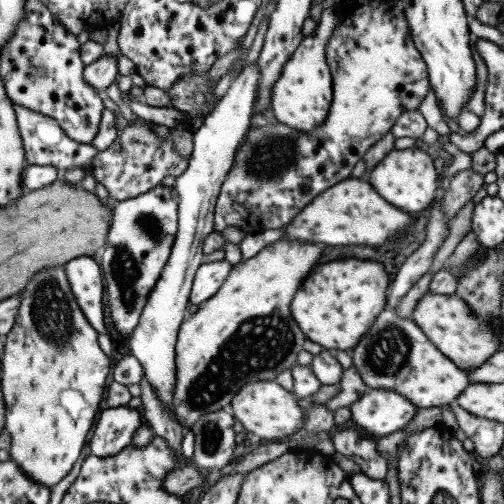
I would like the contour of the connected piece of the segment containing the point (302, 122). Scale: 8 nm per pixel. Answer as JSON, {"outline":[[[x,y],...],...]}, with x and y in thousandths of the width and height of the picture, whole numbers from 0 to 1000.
{"outline":[[[663,12],[641,18],[631,46],[615,73],[603,73],[575,119],[563,129],[556,155],[544,165],[538,187],[538,214],[560,246],[587,258],[617,262],[631,246],[645,242],[661,196],[661,159],[649,125],[647,105],[655,71],[671,46]]]}

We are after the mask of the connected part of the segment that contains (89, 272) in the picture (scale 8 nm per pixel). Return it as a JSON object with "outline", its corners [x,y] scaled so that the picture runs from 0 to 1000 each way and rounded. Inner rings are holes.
{"outline":[[[157,508],[137,516],[127,524],[127,536],[133,542],[133,554],[143,573],[143,583],[175,633],[175,639],[198,661],[214,663],[214,643],[206,641],[208,597],[202,595],[208,577],[208,554],[200,538],[200,528],[179,508]]]}

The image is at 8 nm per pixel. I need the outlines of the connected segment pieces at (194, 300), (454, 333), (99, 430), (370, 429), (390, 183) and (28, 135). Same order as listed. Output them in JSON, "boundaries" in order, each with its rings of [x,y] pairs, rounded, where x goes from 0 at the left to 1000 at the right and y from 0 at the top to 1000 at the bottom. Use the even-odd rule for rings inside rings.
{"boundaries":[[[[446,512],[440,518],[403,520],[393,530],[383,556],[375,603],[401,607],[421,591],[450,554],[462,528],[464,524],[456,524]]],[[[843,579],[821,613],[817,635],[841,657],[841,663],[917,734],[938,734],[956,726],[984,696],[992,696],[992,651],[954,637],[931,609],[931,603],[905,583],[865,583]]],[[[254,804],[206,813],[179,869],[181,903],[196,909],[234,903],[262,881],[266,859],[286,839],[274,813]]],[[[732,774],[694,806],[694,829],[722,863],[754,871],[806,849],[829,810],[778,776]]],[[[825,290],[806,296],[780,294],[748,327],[740,333],[730,361],[742,369],[742,377],[782,405],[786,413],[798,413],[806,421],[833,421],[849,413],[849,405],[865,389],[865,373],[875,369],[871,359],[873,329],[869,319],[861,319],[845,296]]],[[[26,202],[26,212],[32,220],[34,244],[38,246],[56,327],[113,329],[121,345],[133,333],[143,333],[143,329],[161,329],[163,335],[179,341],[185,313],[196,304],[192,294],[187,294],[181,286],[163,286],[143,278],[115,246],[115,240],[99,230],[67,222],[30,202]]]]}

